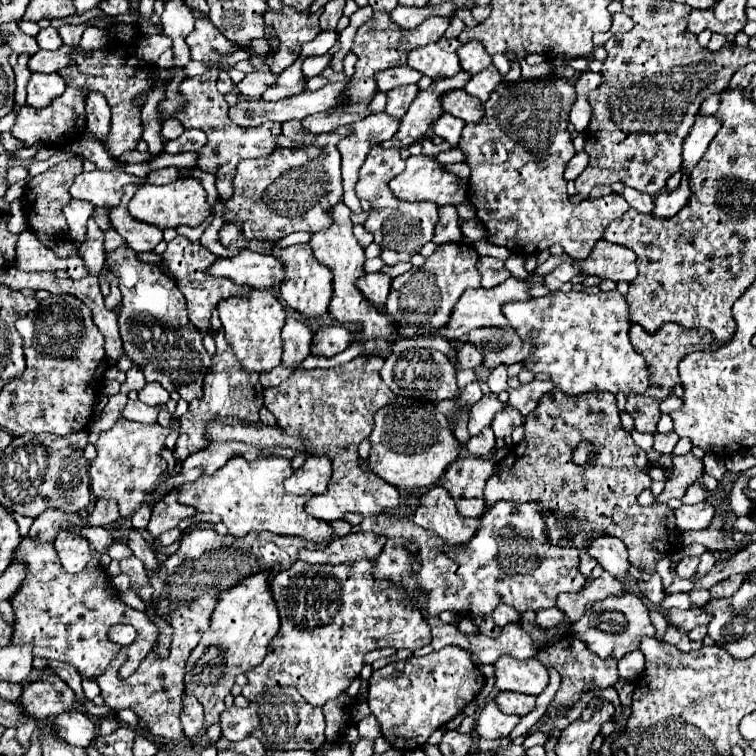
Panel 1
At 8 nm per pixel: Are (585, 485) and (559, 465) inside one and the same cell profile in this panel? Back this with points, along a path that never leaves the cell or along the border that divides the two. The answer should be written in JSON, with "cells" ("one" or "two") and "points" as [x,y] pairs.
{"cells":"one","points":[[571,477]]}

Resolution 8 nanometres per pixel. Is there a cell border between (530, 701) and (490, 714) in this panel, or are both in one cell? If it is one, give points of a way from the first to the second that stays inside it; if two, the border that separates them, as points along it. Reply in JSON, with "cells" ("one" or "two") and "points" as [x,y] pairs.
{"cells":"two","points":[[493,697],[496,701],[496,704],[499,704],[499,707],[503,709],[504,712],[518,713],[522,717]]}

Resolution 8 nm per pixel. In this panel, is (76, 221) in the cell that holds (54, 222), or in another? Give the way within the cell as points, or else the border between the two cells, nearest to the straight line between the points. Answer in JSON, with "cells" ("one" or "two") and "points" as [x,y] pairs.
{"cells":"two","points":[[57,239],[66,231],[65,216],[63,213],[64,206],[66,206],[66,204],[69,204],[73,199]]}

